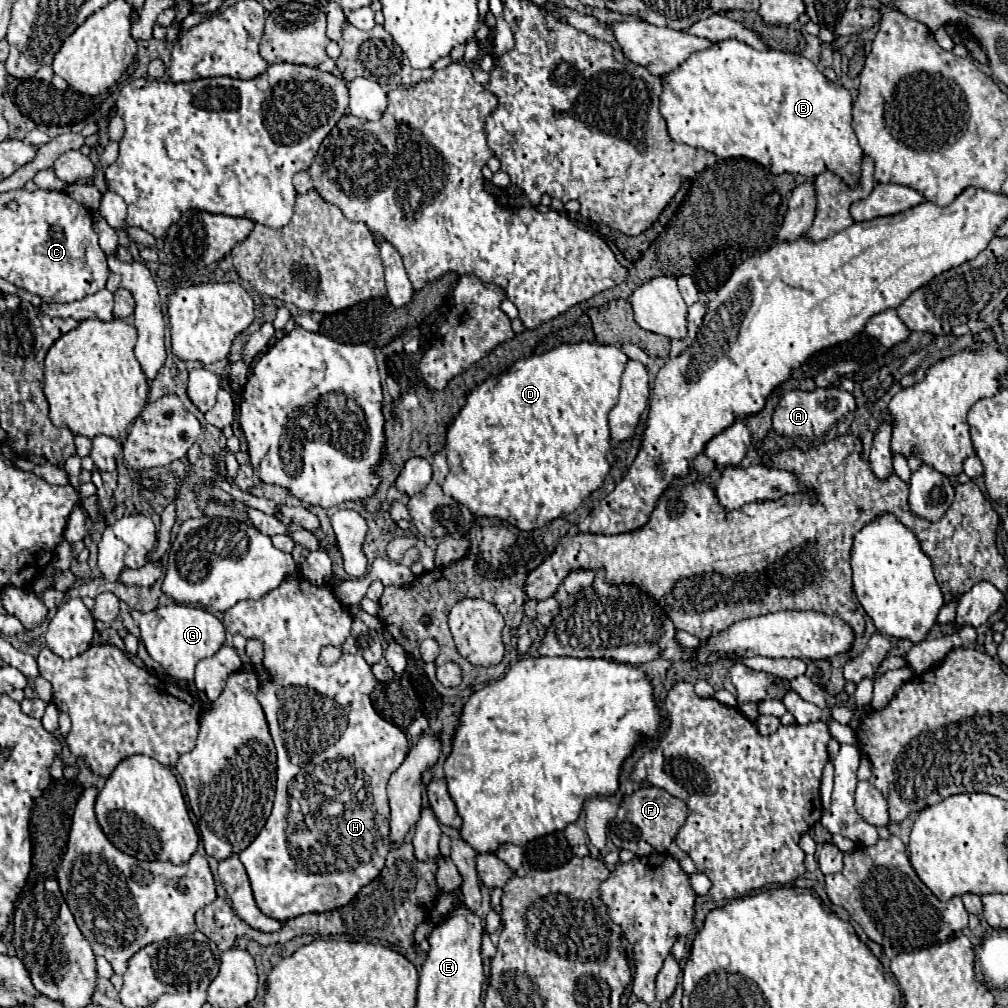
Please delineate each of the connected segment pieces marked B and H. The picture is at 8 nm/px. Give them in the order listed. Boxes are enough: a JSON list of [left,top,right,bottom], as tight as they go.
[[660,39,864,187],[222,575,408,921]]

